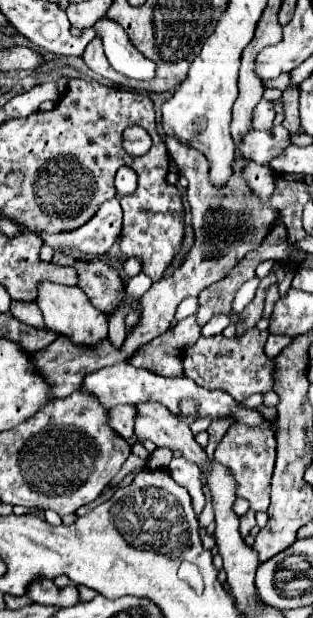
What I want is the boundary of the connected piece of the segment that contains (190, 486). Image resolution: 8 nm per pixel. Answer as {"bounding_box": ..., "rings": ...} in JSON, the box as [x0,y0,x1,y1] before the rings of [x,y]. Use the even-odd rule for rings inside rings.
{"bounding_box":[168,458,206,516],"rings":[[[182,458],[182,460],[172,460],[168,470],[170,470],[172,478],[190,492],[192,506],[194,506],[196,514],[200,516],[204,506],[206,506],[206,498],[204,498],[204,492],[202,492],[202,482],[200,482],[200,468]]]}

